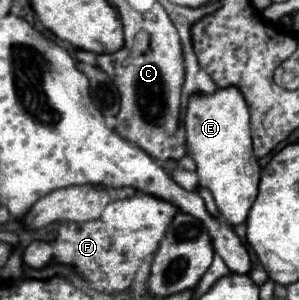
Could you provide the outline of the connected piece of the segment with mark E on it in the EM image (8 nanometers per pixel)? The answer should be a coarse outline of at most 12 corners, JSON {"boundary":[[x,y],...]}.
{"boundary":[[238,88],[192,96],[184,126],[200,186],[228,224],[258,194]]}

